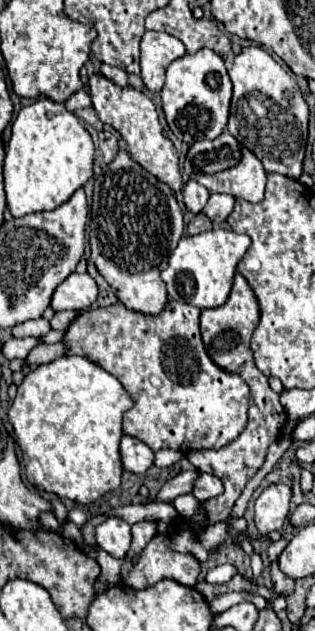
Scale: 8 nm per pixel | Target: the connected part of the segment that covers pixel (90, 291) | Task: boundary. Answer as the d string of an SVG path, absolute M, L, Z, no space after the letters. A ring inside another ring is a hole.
M72 273L68 275L54 291L52 299L50 299L50 307L54 311L68 311L68 309L86 309L90 307L98 297L98 287L96 281L84 273Z

